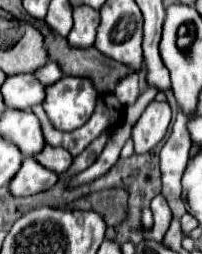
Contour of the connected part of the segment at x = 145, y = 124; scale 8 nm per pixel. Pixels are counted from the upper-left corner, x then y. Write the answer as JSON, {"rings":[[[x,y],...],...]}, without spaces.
{"rings":[[[152,101],[132,127],[132,139],[134,139],[136,153],[146,153],[154,149],[164,139],[168,125],[170,125],[168,103]]]}

